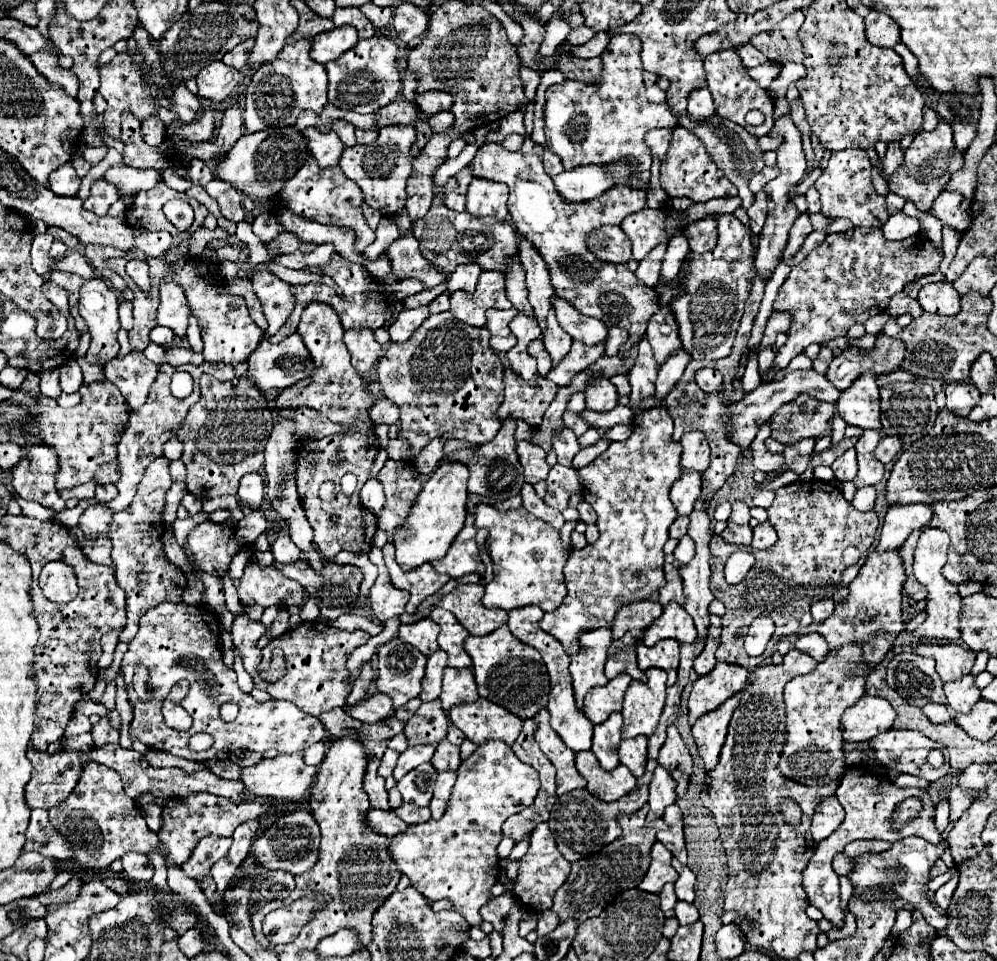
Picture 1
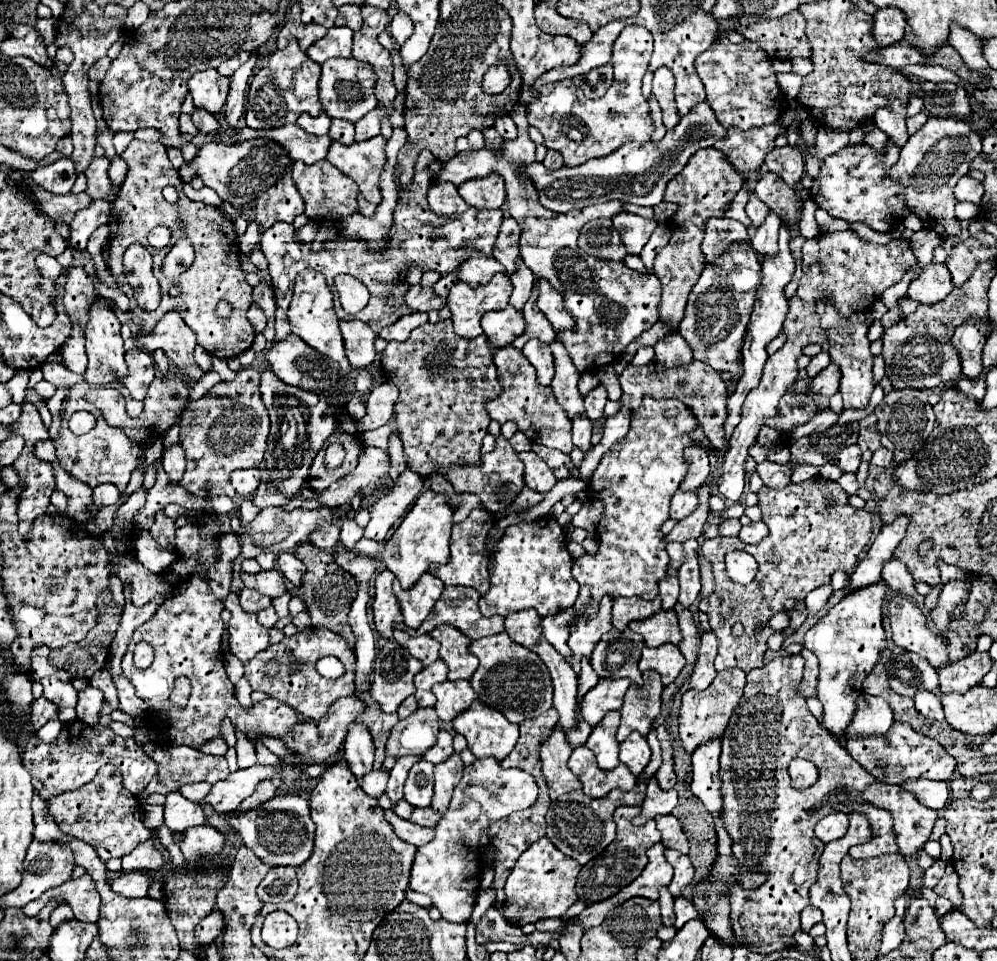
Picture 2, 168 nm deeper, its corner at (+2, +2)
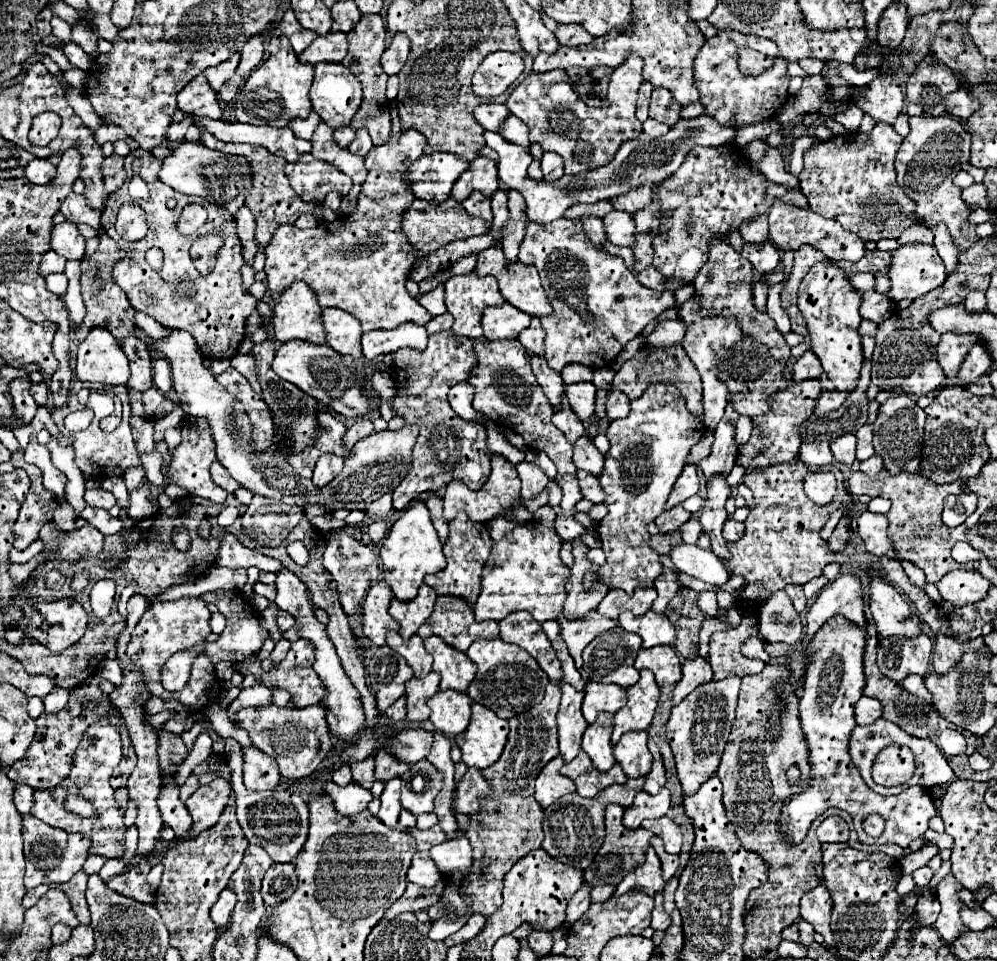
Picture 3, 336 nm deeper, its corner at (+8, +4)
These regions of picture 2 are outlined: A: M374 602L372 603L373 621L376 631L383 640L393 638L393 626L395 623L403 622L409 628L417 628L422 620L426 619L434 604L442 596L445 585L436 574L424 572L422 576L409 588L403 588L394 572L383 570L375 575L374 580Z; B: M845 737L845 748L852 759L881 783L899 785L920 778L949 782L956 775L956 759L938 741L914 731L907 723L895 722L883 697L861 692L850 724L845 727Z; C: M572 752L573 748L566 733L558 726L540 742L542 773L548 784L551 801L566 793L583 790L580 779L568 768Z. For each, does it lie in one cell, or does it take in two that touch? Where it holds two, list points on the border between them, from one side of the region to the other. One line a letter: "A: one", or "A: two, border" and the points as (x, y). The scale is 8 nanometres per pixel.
A: two, border (395, 578), (391, 584), (392, 592), (399, 603), (403, 621)
B: two, border (895, 722), (881, 735), (872, 735), (870, 737), (855, 736), (847, 739)
C: one

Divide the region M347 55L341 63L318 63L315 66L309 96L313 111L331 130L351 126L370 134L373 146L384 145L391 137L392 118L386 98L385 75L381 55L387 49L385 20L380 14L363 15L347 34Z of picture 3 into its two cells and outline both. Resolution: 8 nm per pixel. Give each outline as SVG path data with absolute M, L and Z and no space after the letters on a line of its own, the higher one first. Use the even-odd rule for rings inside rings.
M380 14L363 15L352 31L347 34L347 40L348 51L341 65L355 75L356 79L360 81L363 91L360 108L354 114L350 126L355 130L368 132L373 146L384 145L391 137L393 124L390 104L386 98L386 82L389 76L385 75L381 66L381 55L387 49L385 20L380 17Z
M323 62L315 66L309 96L313 111L318 113L321 121L331 127L331 130L336 130L340 127L350 126L354 114L360 108L363 91L360 81L344 65Z

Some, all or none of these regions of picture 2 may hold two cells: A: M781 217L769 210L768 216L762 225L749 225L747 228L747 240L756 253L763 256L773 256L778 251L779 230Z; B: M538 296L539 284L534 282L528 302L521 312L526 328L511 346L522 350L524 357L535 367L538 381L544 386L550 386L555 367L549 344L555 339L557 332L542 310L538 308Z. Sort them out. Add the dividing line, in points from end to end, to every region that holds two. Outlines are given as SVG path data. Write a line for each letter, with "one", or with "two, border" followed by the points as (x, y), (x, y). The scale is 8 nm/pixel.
A: one
B: two, border (548, 344), (532, 337), (521, 349)

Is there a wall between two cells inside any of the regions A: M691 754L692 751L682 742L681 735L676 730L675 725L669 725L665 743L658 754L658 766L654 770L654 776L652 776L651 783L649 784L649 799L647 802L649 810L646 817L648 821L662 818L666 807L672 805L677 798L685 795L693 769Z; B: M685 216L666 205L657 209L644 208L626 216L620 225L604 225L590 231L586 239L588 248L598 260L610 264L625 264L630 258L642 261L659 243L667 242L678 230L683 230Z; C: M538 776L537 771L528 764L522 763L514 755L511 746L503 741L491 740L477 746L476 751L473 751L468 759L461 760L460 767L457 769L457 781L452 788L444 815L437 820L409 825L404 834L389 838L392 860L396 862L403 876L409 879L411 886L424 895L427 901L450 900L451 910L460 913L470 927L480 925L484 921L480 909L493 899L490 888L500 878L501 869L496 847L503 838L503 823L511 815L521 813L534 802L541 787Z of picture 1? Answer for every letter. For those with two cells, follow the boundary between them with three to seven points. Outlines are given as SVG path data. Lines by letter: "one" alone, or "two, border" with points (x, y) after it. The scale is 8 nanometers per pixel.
A: two, border (658, 764), (671, 776), (675, 783), (674, 790), (677, 797)
B: two, border (619, 225), (630, 242), (631, 257)
C: one

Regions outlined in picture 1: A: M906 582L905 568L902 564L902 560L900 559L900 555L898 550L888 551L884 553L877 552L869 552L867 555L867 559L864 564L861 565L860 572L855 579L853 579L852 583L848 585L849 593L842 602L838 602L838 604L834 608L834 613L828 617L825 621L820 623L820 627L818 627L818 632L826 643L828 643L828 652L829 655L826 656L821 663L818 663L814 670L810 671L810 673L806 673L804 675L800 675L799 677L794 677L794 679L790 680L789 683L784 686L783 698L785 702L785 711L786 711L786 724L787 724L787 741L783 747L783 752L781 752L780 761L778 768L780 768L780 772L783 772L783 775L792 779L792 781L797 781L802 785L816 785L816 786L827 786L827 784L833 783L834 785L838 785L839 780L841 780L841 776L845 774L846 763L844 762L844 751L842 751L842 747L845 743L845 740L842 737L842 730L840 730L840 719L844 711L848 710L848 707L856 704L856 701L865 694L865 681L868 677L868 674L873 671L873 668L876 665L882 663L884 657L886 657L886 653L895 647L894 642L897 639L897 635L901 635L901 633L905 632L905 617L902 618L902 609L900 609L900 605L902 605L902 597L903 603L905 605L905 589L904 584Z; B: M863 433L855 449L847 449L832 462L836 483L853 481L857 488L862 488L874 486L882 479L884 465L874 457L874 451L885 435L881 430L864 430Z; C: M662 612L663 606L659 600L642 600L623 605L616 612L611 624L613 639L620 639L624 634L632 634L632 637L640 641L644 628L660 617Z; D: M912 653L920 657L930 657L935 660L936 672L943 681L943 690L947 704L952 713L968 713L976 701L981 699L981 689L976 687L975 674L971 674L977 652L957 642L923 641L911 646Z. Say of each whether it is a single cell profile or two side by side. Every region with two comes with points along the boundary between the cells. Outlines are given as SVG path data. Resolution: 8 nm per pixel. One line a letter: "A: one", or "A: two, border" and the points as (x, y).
A: two, border (829, 653), (844, 644), (855, 643), (860, 648), (862, 659), (872, 668)
B: two, border (855, 449), (857, 470), (853, 480)
C: one
D: two, border (970, 674), (964, 674), (955, 680), (943, 683)

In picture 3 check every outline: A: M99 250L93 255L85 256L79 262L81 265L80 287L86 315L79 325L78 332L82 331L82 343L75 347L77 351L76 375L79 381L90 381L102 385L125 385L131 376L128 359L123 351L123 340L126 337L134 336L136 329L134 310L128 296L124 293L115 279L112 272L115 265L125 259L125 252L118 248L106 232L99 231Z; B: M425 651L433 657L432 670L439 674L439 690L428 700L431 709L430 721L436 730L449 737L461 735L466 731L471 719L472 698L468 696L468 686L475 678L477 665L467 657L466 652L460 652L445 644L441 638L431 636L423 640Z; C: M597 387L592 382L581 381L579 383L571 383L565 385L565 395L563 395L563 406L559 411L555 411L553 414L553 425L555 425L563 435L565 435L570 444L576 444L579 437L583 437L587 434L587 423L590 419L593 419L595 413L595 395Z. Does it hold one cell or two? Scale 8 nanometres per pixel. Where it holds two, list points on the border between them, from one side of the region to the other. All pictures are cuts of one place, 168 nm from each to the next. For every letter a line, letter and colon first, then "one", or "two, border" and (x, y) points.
A: two, border (82, 337), (95, 326), (101, 326), (113, 336), (122, 348)
B: two, border (438, 690), (453, 689), (466, 693)
C: two, border (565, 393), (568, 406), (586, 423)

